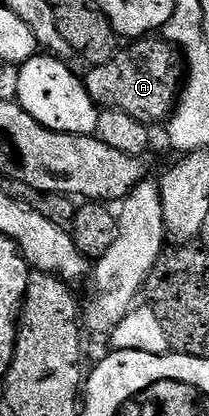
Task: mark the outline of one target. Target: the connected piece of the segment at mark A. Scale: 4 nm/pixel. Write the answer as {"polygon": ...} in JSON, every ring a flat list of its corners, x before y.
{"polygon":[[142,37,122,46,111,61,98,67,90,66,83,82,87,93,98,108,114,107,131,113,135,121,154,125,173,114,185,81,185,61,180,51,163,37]]}

